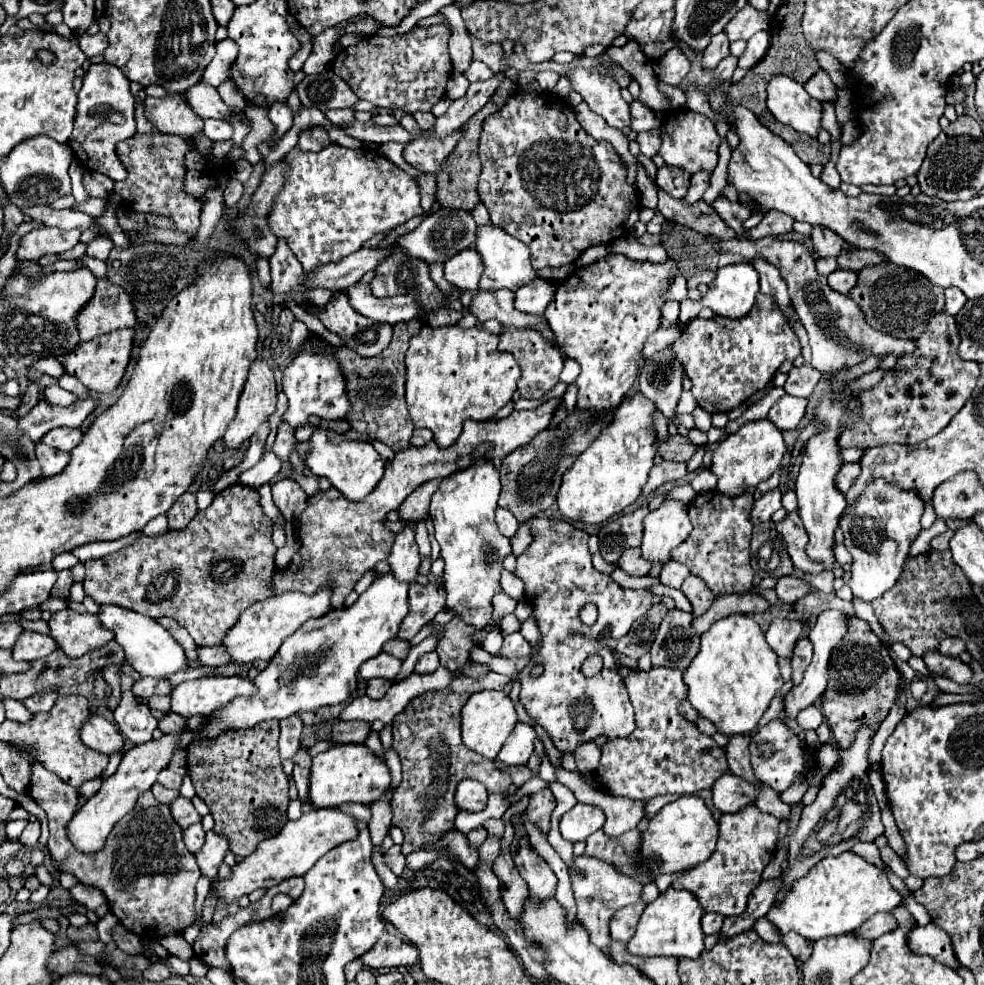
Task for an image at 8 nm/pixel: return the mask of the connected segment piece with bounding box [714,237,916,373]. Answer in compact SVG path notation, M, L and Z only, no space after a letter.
M736 237L728 241L720 241L720 239L714 239L714 241L718 245L718 253L742 255L748 263L754 263L754 259L762 255L768 263L778 267L778 271L782 273L788 285L790 299L794 301L794 309L798 309L798 317L804 329L808 331L808 339L812 347L812 365L818 371L830 373L834 369L840 369L842 365L858 365L870 355L888 355L888 353L910 355L916 351L916 343L910 339L904 341L904 339L896 339L896 337L874 331L864 321L862 311L848 295L834 293L834 289L826 285L826 277L822 277L816 271L814 257L806 245L798 241L778 239L778 237L764 237L758 241L740 241Z

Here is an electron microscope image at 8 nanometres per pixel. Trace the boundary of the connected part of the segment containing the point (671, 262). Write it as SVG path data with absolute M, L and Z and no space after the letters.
M610 253L604 259L576 269L568 279L558 283L554 301L544 311L544 317L554 331L554 337L558 345L564 347L566 357L578 361L580 375L576 379L576 385L580 387L578 403L582 403L582 409L590 409L592 413L602 413L612 407L618 407L622 397L628 393L628 389L634 385L634 379L638 377L642 349L650 333L660 329L660 311L666 303L664 293L674 283L676 275L680 273L682 265L692 265L694 255L668 255L662 263L652 261L634 261L620 253Z

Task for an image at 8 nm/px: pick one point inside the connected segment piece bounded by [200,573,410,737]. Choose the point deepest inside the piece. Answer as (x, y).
(346, 637)

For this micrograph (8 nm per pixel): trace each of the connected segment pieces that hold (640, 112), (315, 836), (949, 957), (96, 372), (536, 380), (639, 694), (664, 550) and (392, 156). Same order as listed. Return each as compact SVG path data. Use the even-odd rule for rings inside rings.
M638 101L630 103L630 115L632 115L632 121L630 121L630 129L632 131L640 133L640 131L658 129L658 121L656 121L654 111L644 107L642 103L638 103Z
M336 807L310 809L298 821L288 821L288 825L282 827L282 831L278 835L262 841L250 857L236 863L232 867L232 877L220 879L216 883L218 897L224 897L228 903L232 903L234 899L240 899L242 895L248 895L258 887L270 889L270 887L278 885L282 879L302 877L330 849L338 847L340 843L346 843L354 837L358 837L356 817L346 815Z
M932 923L926 927L916 927L908 933L908 947L916 955L930 955L932 959L956 967L958 961L954 961L954 951L950 945L950 937L942 933L942 929L934 927Z
M120 329L114 333L106 333L102 337L96 337L92 341L84 341L62 357L62 365L68 375L76 377L82 385L86 385L94 393L112 393L118 387L124 375L124 369L130 361L132 337L134 337L132 329Z
M504 327L504 333L500 335L500 351L508 351L514 355L518 361L522 375L518 379L518 391L526 399L538 399L546 391L550 391L558 381L560 381L560 371L564 365L564 357L534 329L514 329L514 327Z
M656 665L650 667L650 671L628 667L624 683L630 699L634 699L636 729L630 737L608 739L602 745L596 777L604 789L614 797L640 801L666 793L688 795L712 789L714 781L728 773L726 753L720 751L712 737L702 735L694 723L680 715L680 701L686 701L688 695L682 671Z
M666 501L656 511L650 511L644 519L644 537L642 537L642 557L648 563L668 563L672 551L688 537L692 523L686 513L686 505L678 501Z
M390 142L380 147L380 153L384 155L384 157L390 159L390 161L392 161L395 165L398 165L398 167L400 167L412 177L417 177L423 174L421 171L407 164L406 161L403 159L402 153L404 147L404 144Z

